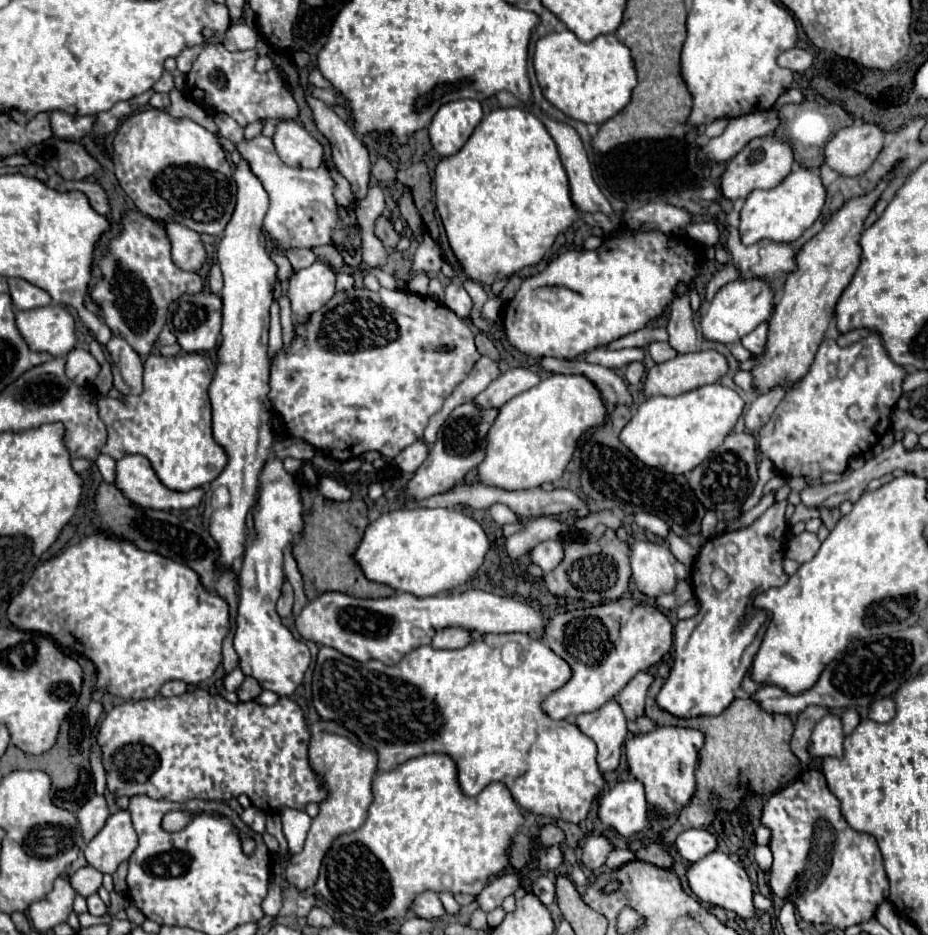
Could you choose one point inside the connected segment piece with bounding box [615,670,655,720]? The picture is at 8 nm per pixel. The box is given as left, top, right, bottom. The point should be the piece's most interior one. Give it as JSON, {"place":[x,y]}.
{"place":[632,698]}

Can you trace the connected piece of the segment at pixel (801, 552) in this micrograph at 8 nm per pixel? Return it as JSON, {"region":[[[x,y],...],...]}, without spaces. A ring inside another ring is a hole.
{"region":[[[801,532],[799,536],[795,536],[793,540],[787,542],[787,550],[785,550],[785,556],[791,558],[791,560],[797,560],[799,564],[811,560],[817,550],[819,550],[821,542],[817,540],[817,534],[811,534],[811,532]]]}

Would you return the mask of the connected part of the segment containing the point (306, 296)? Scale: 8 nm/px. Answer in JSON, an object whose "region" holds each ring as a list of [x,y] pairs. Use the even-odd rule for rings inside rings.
{"region":[[[317,260],[313,266],[299,270],[287,288],[287,298],[295,316],[295,326],[309,322],[311,314],[317,312],[335,294],[335,272]]]}

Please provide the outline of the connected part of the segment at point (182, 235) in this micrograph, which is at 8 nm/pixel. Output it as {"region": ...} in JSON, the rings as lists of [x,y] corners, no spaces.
{"region":[[[163,222],[163,226],[171,240],[173,262],[181,270],[197,272],[205,262],[205,248],[199,234],[185,226],[177,226],[177,222]]]}

